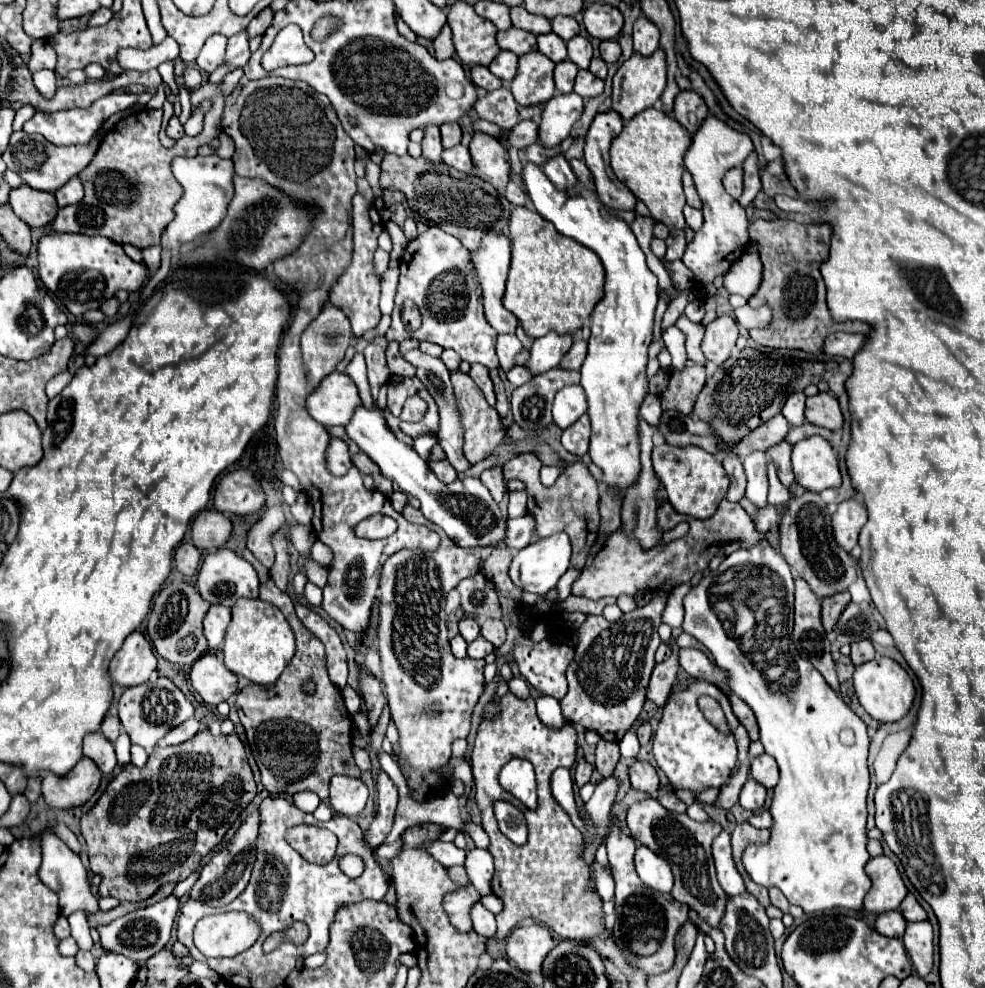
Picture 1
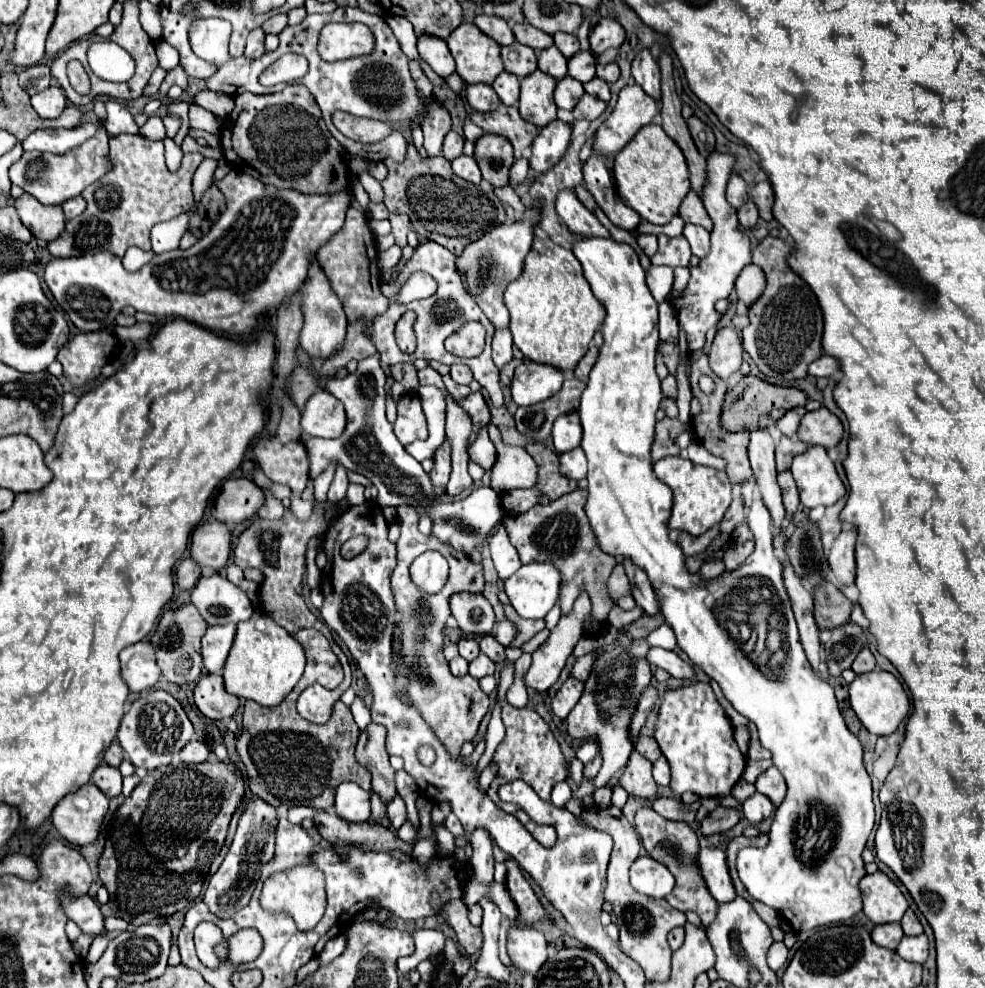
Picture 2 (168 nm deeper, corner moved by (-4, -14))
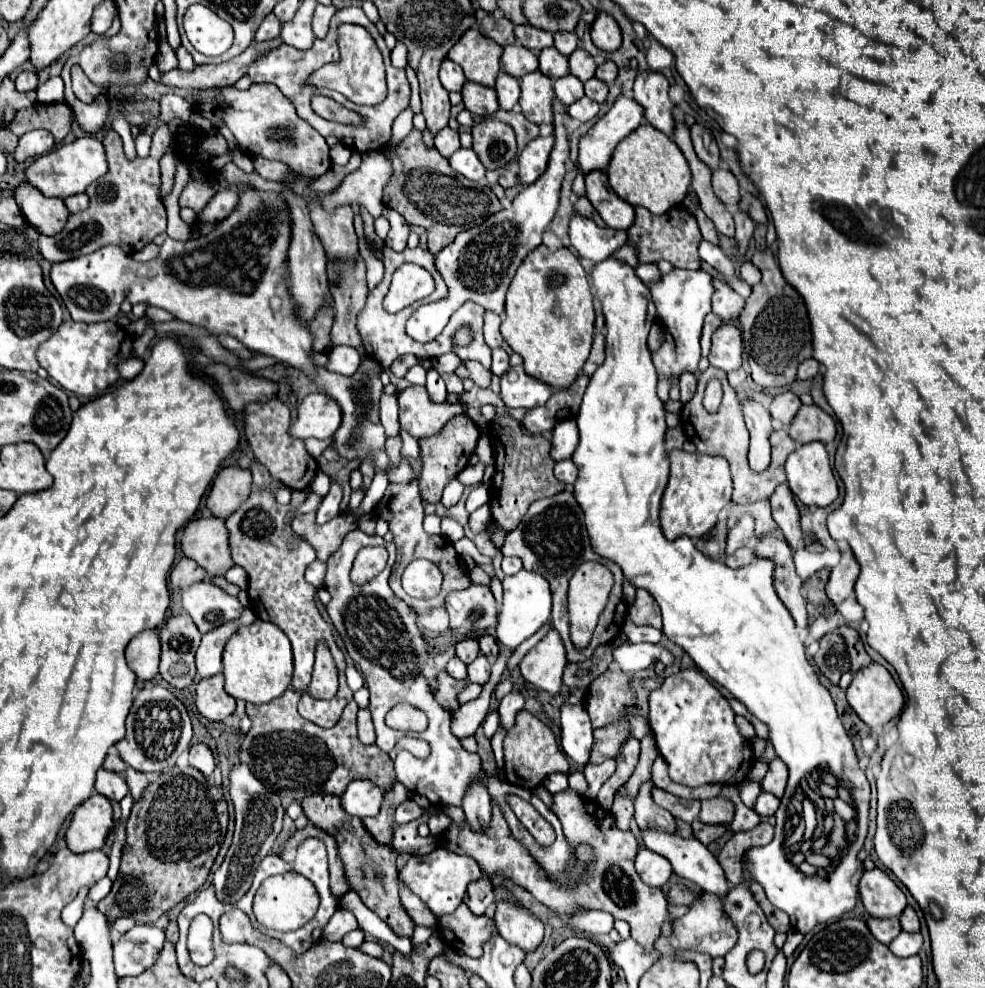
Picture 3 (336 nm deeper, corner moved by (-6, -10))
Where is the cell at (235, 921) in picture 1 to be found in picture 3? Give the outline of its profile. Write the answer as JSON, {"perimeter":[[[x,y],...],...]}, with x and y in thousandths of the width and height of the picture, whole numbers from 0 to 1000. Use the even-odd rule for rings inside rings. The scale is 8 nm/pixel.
{"perimeter":[[[200,926],[194,932],[192,948],[190,948],[190,961],[192,961],[194,973],[200,978],[212,977],[217,971],[216,940],[216,932],[210,926]]]}

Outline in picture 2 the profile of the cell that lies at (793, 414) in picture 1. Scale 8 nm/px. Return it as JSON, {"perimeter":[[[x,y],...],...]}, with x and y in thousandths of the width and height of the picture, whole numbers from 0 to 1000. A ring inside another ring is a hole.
{"perimeter":[[[807,412],[807,414],[799,416],[799,418],[795,420],[795,424],[791,424],[791,426],[789,426],[789,434],[791,434],[795,440],[799,440],[799,442],[809,440],[811,428],[813,428],[813,424],[815,424],[815,420],[817,420],[817,418],[819,418],[819,416],[817,416],[817,412]]]}

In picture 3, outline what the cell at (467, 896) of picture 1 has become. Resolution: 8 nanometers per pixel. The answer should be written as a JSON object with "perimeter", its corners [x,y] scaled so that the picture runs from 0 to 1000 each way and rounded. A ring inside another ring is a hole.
{"perimeter":[[[468,914],[458,926],[446,930],[446,942],[458,961],[464,959],[472,967],[486,971],[490,967],[490,956],[505,944],[505,938],[494,926],[484,928],[472,914]]]}

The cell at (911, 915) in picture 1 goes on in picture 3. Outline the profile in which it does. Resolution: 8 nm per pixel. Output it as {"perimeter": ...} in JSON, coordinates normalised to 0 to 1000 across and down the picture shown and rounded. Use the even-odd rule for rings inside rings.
{"perimeter":[[[921,916],[919,922],[915,924],[913,932],[915,932],[917,942],[925,942],[925,944],[931,944],[931,942],[933,942],[933,928],[931,928],[931,924],[929,924],[927,918]]]}

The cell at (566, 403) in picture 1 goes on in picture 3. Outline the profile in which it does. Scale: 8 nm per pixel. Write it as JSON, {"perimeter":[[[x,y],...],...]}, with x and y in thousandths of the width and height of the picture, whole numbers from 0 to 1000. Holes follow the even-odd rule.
{"perimeter":[[[574,424],[572,428],[565,428],[559,446],[559,465],[561,467],[578,465],[586,448],[588,448],[588,438],[584,432],[584,424]]]}

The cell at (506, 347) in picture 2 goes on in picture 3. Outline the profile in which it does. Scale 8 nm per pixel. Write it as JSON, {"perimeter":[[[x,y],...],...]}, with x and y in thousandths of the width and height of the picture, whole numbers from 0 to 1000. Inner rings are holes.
{"perimeter":[[[494,315],[492,317],[492,327],[490,327],[490,339],[492,339],[492,345],[498,353],[511,349],[511,341],[509,341],[507,331],[509,331],[509,319]]]}

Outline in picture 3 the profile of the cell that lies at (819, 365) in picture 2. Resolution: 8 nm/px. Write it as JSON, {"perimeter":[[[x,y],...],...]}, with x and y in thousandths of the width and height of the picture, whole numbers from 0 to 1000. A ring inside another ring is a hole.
{"perimeter":[[[817,363],[815,367],[811,367],[807,384],[809,384],[809,386],[817,386],[817,384],[825,384],[825,382],[829,380],[829,376],[831,376],[831,367],[829,367],[827,363]]]}

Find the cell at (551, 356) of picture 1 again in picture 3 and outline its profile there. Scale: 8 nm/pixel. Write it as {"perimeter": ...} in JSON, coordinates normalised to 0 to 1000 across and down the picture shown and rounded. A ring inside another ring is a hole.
{"perimeter":[[[529,369],[517,371],[515,378],[509,380],[509,404],[515,412],[541,414],[555,408],[559,398],[559,392],[551,392],[551,388],[535,384],[535,378]]]}

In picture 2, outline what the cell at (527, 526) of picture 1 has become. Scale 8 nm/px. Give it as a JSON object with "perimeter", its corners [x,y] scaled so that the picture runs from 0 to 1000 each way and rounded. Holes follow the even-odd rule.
{"perimeter":[[[511,531],[501,539],[501,546],[496,546],[496,554],[498,554],[501,570],[503,570],[509,586],[519,584],[519,582],[529,574],[527,560],[525,560],[525,556],[517,550],[517,544],[513,541],[513,533],[511,533]]]}

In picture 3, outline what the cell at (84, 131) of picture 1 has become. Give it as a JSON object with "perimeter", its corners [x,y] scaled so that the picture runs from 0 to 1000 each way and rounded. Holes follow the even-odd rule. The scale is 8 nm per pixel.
{"perimeter":[[[38,131],[38,133],[25,135],[19,141],[19,147],[17,147],[17,151],[11,157],[13,157],[15,163],[25,165],[25,163],[29,163],[34,159],[50,155],[54,149],[56,149],[56,143],[52,141],[52,135],[46,133],[46,131]]]}

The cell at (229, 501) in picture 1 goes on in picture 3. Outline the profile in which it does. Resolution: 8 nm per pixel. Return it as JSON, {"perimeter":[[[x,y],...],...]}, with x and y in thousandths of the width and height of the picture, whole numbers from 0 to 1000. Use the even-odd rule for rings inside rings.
{"perimeter":[[[228,473],[220,479],[216,493],[208,505],[208,513],[224,525],[230,525],[245,509],[251,507],[257,487],[255,477],[245,473]]]}

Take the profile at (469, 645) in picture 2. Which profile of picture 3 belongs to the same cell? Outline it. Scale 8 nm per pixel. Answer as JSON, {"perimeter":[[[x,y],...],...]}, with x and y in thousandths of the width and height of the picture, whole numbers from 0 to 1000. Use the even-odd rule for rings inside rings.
{"perimeter":[[[470,647],[470,649],[466,649],[464,655],[462,655],[462,663],[464,663],[472,673],[476,673],[476,671],[486,663],[484,647]]]}

